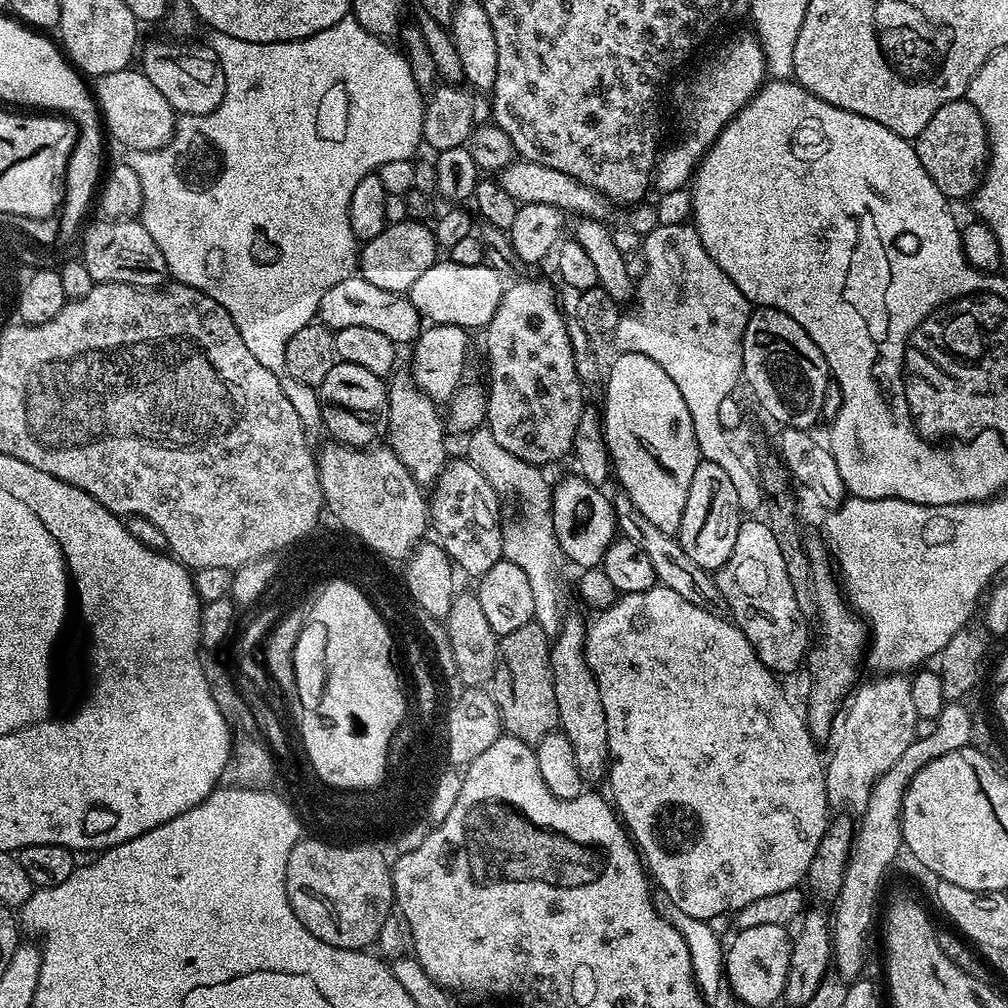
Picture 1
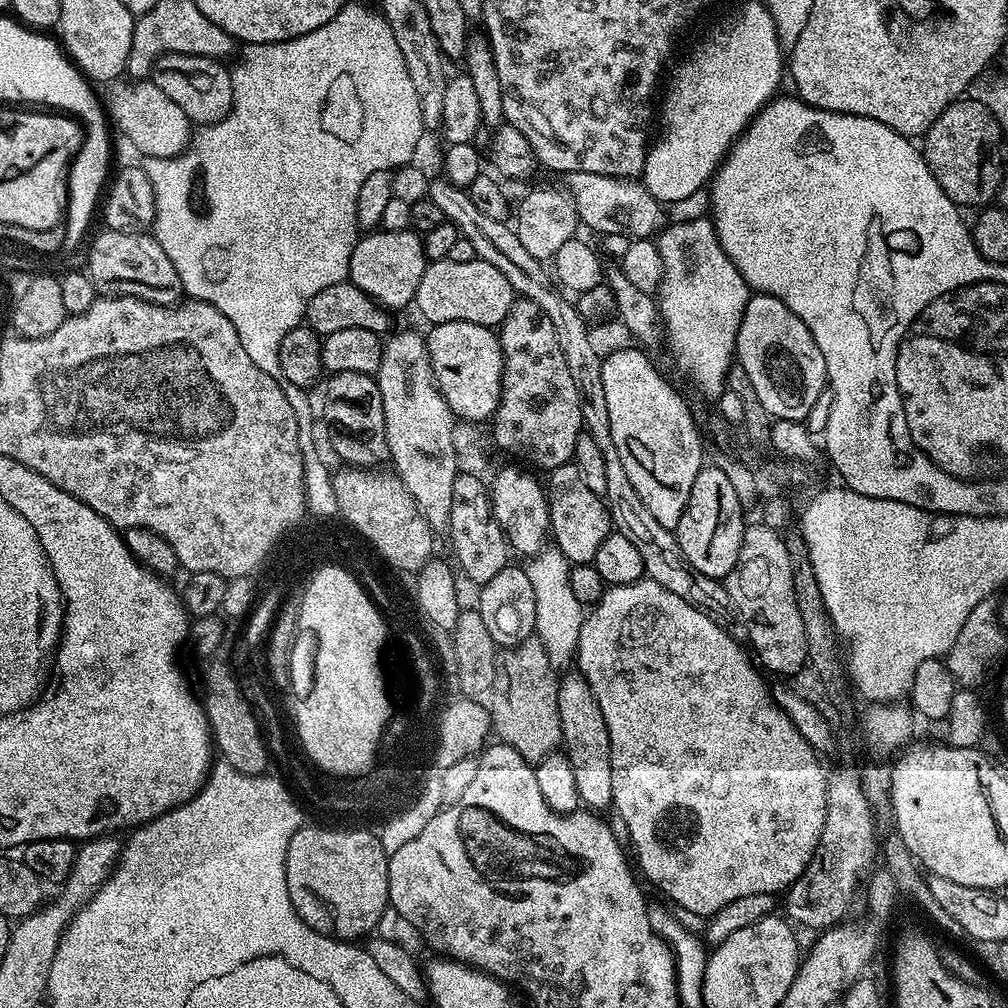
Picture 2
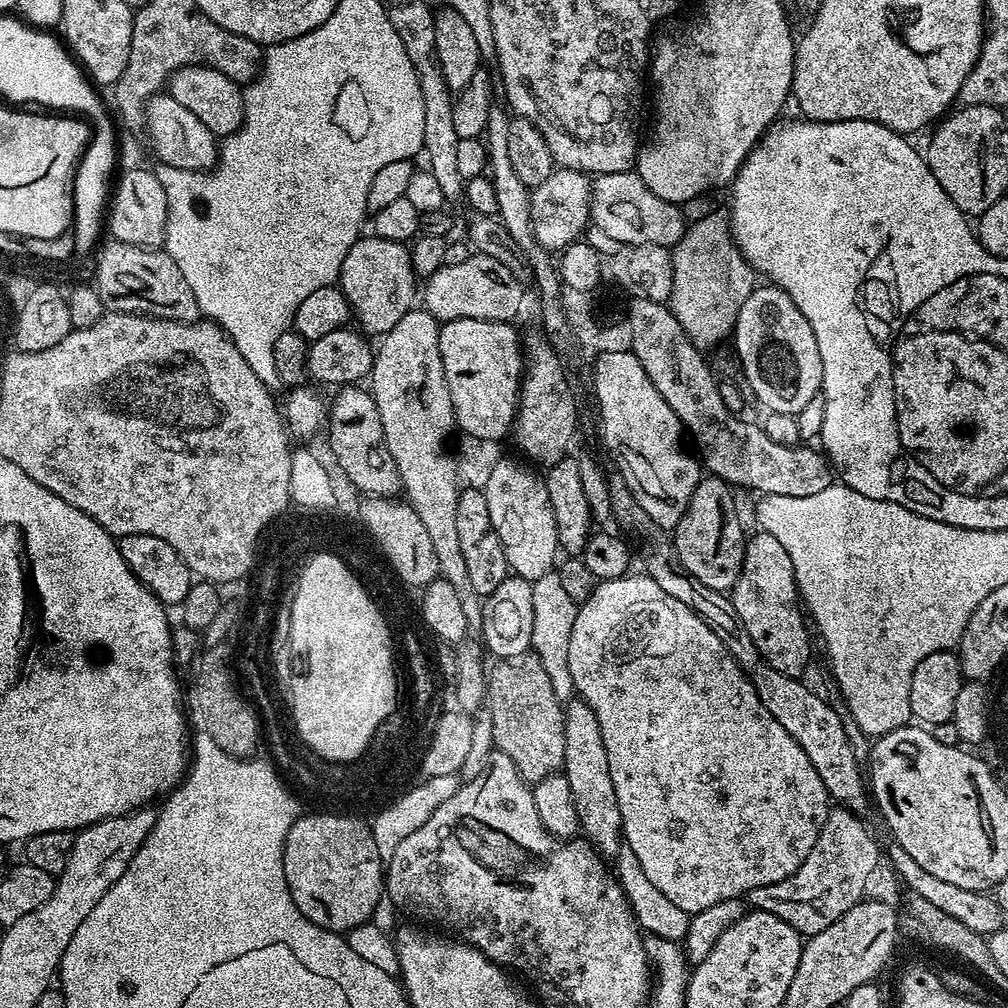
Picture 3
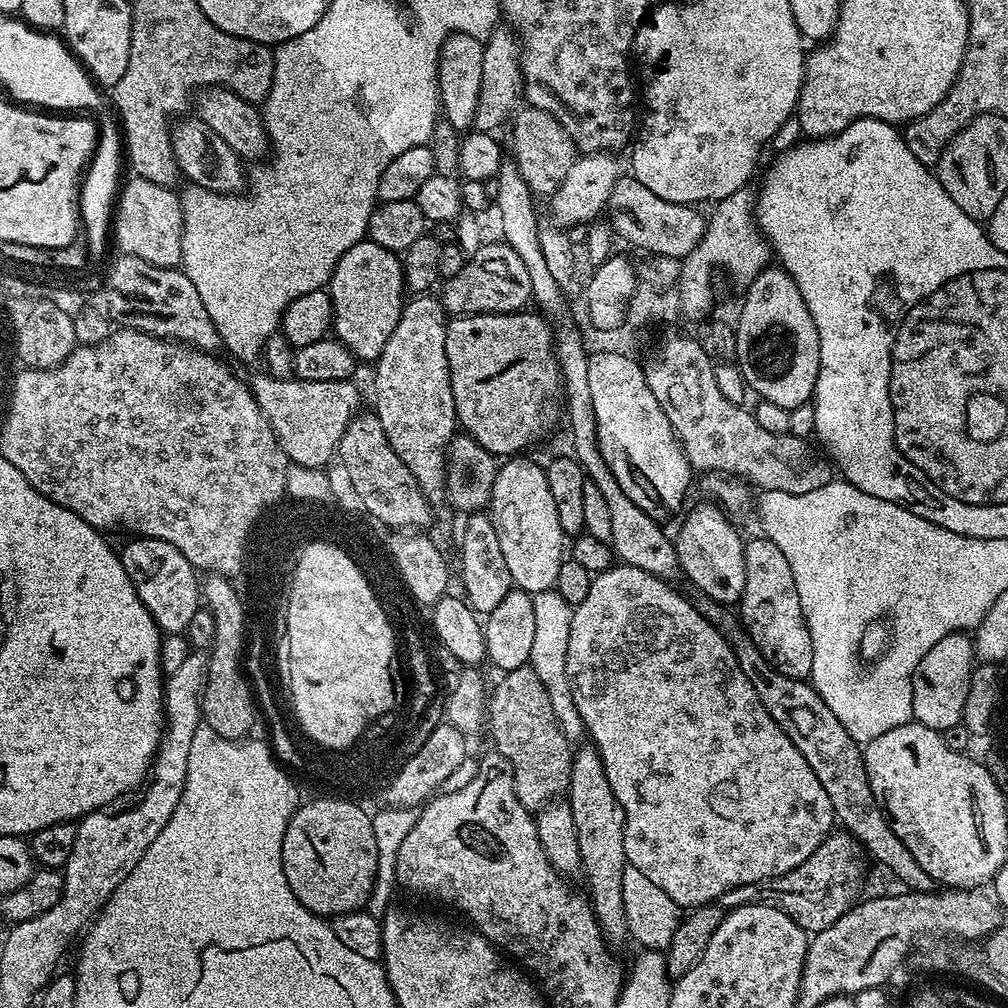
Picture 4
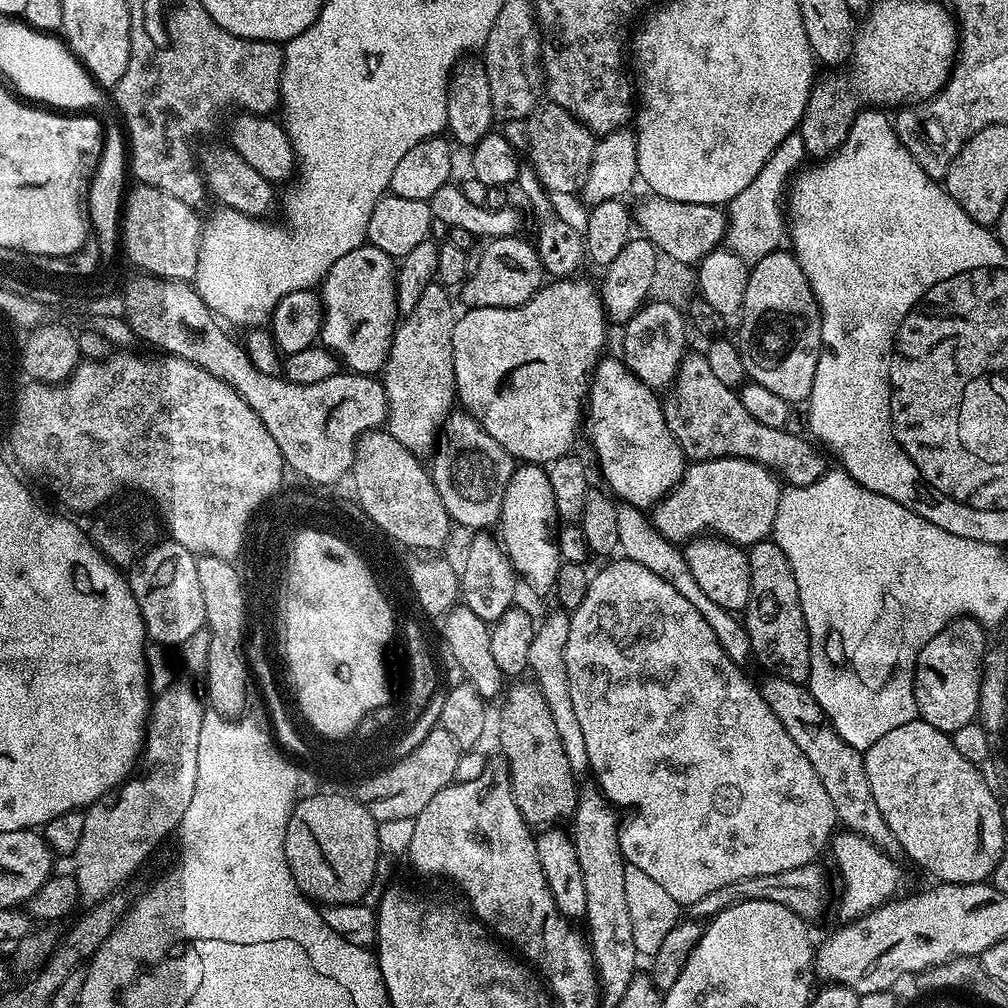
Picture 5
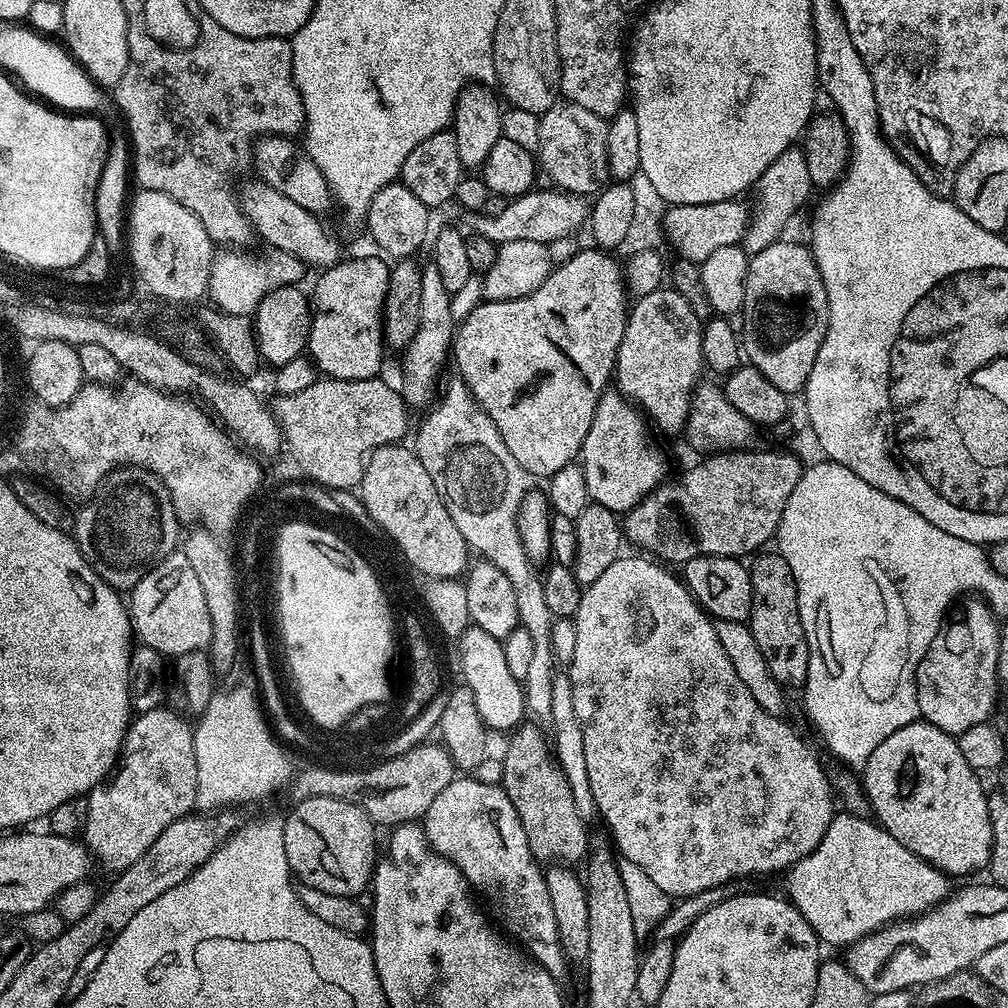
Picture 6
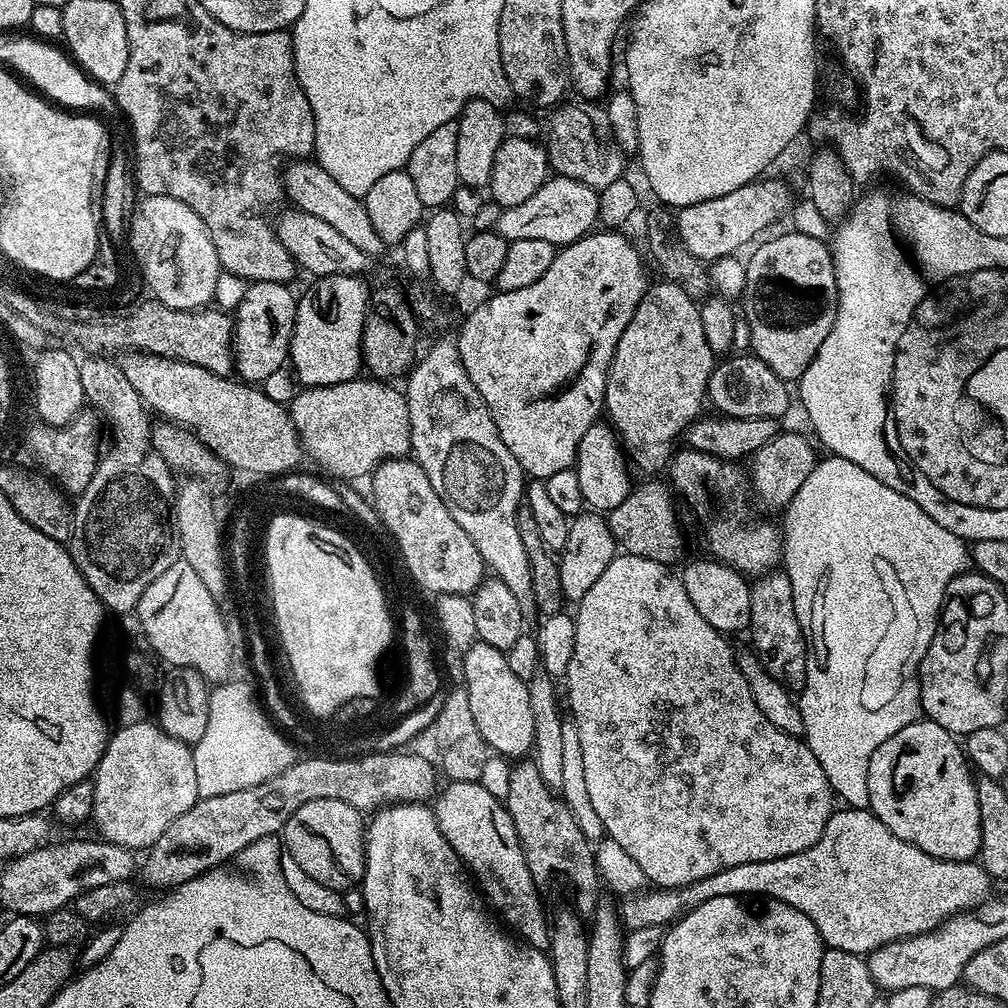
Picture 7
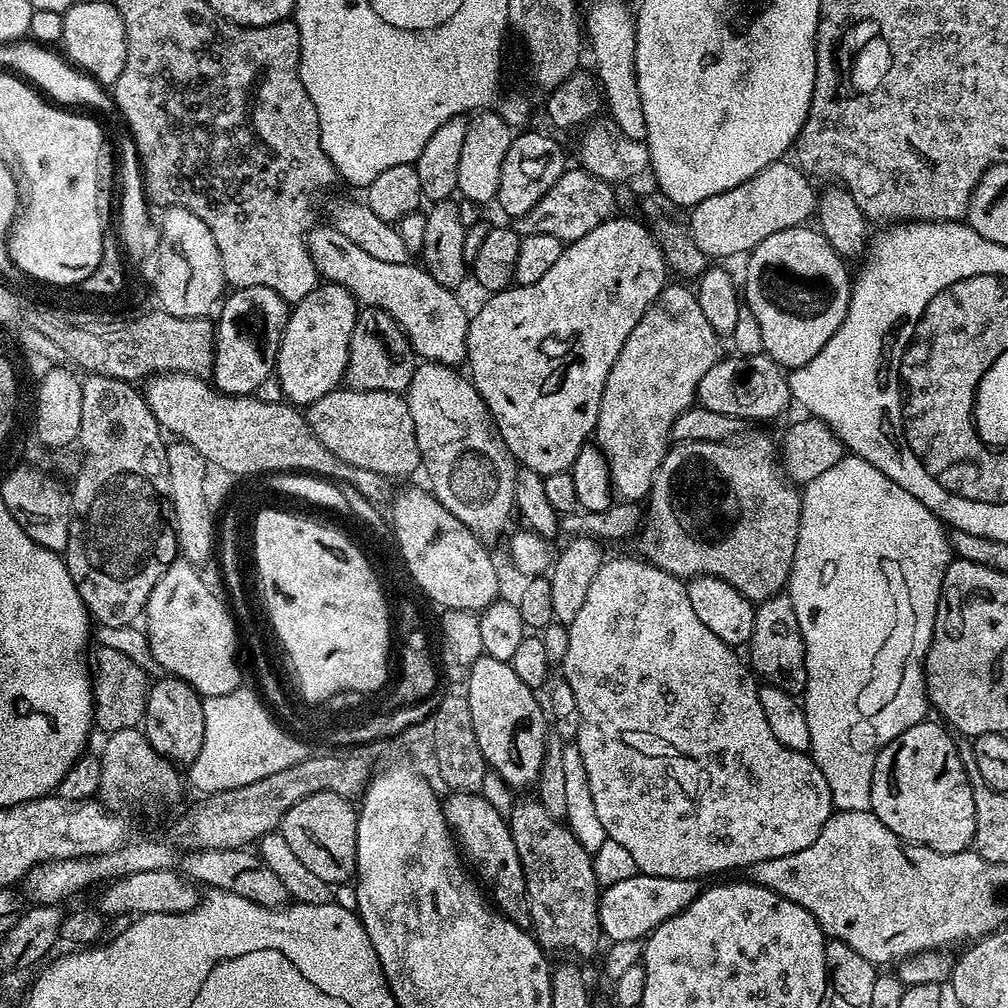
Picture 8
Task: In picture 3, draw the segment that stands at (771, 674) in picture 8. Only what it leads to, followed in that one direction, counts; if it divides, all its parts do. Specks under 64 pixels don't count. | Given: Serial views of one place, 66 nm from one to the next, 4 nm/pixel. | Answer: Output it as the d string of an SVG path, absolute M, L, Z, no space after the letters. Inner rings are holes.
M757 531L755 535L753 540L751 537L745 543L742 570L738 582L731 590L730 599L736 616L746 626L750 638L754 638L754 646L762 654L762 658L766 658L766 662L770 662L774 670L796 678L801 675L800 671L807 666L808 659L812 656L812 644L808 641L809 625L802 611L802 597L796 586L794 566L790 562L790 554L786 554L786 549L778 542L778 538L774 538L774 534Z

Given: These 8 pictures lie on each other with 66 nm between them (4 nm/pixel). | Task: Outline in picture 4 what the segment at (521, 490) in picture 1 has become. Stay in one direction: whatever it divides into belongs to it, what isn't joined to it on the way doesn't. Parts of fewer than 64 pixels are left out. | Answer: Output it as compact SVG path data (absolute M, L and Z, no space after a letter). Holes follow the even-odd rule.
M557 590L539 592L532 596L534 606L534 642L530 646L530 658L528 664L538 678L542 686L546 686L546 695L550 697L550 707L554 710L554 718L558 718L558 726L562 726L562 734L569 742L585 739L584 723L578 714L578 706L574 706L574 690L570 690L570 678L566 674L566 646L570 646L570 622L572 621L573 605L568 604Z

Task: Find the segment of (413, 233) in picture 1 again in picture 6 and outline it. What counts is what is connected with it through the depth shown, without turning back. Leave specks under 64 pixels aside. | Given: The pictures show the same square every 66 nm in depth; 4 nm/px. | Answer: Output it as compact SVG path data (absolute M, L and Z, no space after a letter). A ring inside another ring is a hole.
M379 255L376 256L360 256L357 260L341 259L339 264L334 264L331 268L325 268L317 275L320 277L317 278L312 292L310 291L312 321L308 330L306 352L317 373L323 374L329 380L375 380L381 375L380 367L384 364L384 352L386 353L386 345L384 343L384 299L386 298L386 290L388 289L388 270L390 264L387 259L381 258Z

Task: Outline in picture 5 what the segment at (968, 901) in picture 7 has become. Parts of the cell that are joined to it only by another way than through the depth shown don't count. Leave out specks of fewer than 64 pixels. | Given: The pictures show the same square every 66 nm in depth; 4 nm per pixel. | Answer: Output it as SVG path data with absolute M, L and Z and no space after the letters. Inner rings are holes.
M840 830L830 841L830 853L836 863L836 872L840 875L840 916L841 921L857 920L867 912L880 908L897 895L900 888L900 868L896 862L888 868L888 880L884 880L884 868L876 860L885 859L884 852L862 838L856 832Z

